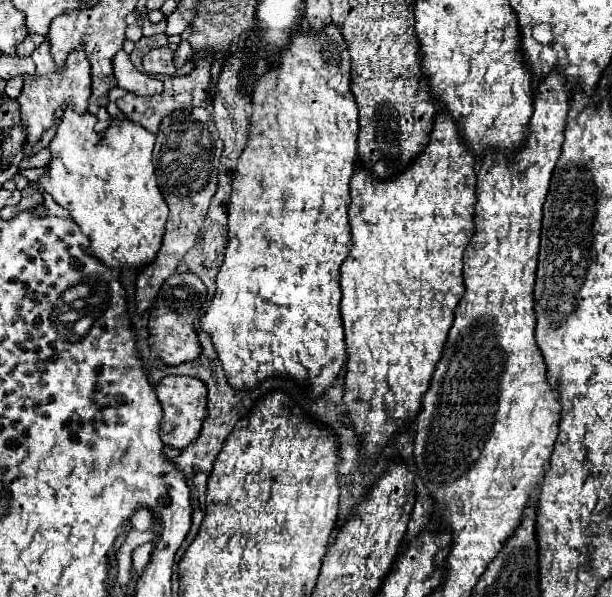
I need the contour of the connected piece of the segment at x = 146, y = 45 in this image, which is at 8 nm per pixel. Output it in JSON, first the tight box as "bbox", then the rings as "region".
{"bbox":[130,34,168,70],"region":[[[156,34],[156,36],[150,36],[150,38],[142,36],[142,38],[134,44],[134,50],[132,50],[132,54],[130,54],[132,64],[140,70],[140,68],[142,68],[142,58],[144,58],[144,54],[148,54],[150,50],[154,50],[154,48],[158,48],[158,46],[164,46],[164,44],[168,44],[166,34]]]}

